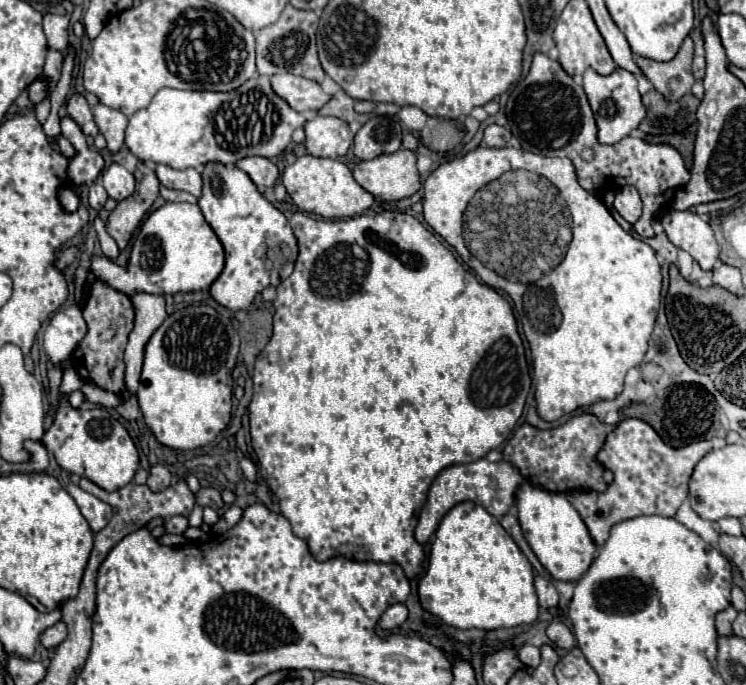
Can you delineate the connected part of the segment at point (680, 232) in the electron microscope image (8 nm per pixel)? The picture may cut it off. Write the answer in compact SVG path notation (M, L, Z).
M670 210L662 218L662 226L674 246L686 250L702 270L712 270L718 260L718 244L708 222L690 210Z

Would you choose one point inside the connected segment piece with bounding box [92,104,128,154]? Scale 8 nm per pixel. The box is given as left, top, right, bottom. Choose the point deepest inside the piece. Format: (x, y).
(112, 123)

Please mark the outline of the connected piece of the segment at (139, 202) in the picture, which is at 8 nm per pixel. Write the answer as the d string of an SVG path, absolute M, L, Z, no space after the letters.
M144 162L136 164L134 178L136 178L134 194L128 196L126 200L118 202L118 206L110 212L108 222L106 222L108 234L116 240L116 244L120 248L126 248L132 232L138 228L140 220L150 210L150 206L158 198L158 190L160 190L160 180L158 180L156 172L152 170L152 166L148 166Z

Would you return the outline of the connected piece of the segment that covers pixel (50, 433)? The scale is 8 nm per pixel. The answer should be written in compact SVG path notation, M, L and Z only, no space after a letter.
M70 366L62 374L60 384L60 404L52 426L44 432L42 444L54 454L58 466L70 474L84 476L98 484L100 488L114 492L128 482L132 482L138 470L138 450L128 434L128 430L106 410L106 408L72 408L68 401L70 393L79 390L84 381L79 376L76 368Z

